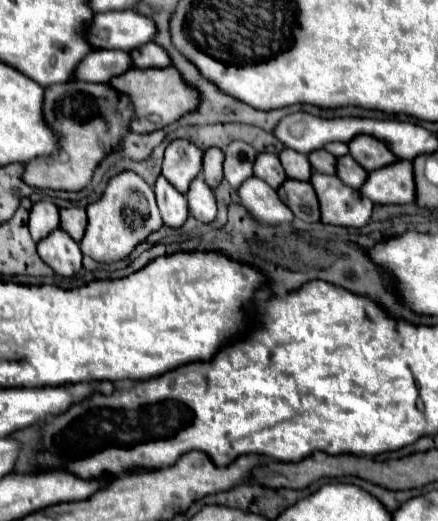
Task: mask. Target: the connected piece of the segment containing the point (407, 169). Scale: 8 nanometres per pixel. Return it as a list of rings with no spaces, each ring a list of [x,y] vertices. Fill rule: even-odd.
[[[400,160],[398,164],[390,164],[390,168],[370,172],[360,192],[374,204],[412,204],[416,200],[412,162]]]

